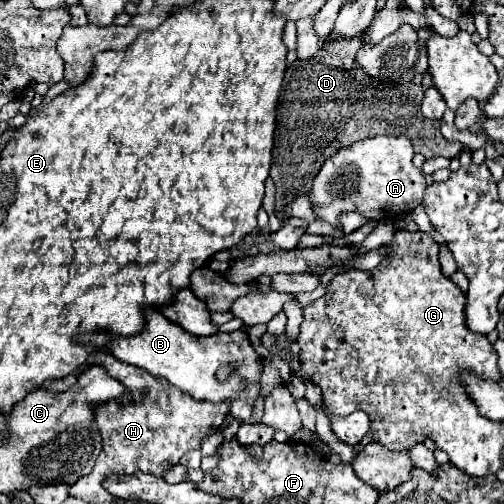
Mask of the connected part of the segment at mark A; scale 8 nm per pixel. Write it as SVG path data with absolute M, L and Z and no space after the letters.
M377 135L341 149L323 165L323 171L315 177L309 193L317 219L337 227L343 211L357 211L375 221L413 211L421 205L423 189L427 187L423 171L413 165L413 155L411 141L407 141L407 137L393 135Z

